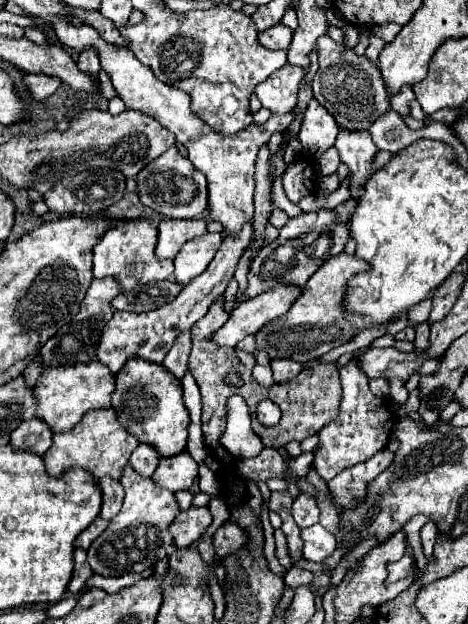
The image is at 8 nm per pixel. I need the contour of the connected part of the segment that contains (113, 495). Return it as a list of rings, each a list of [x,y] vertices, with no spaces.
[[[102,478],[96,484],[98,484],[100,492],[102,492],[102,508],[100,508],[98,516],[110,520],[110,518],[114,518],[114,514],[118,514],[118,510],[122,506],[124,490],[122,490],[120,482],[112,480],[112,478]]]

